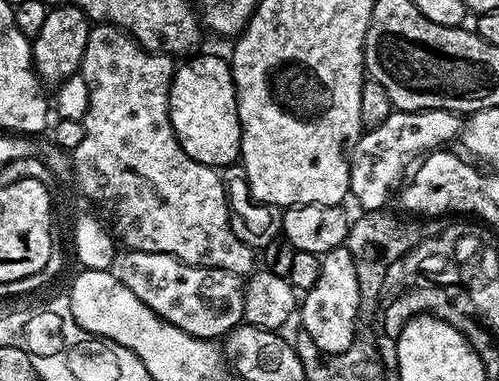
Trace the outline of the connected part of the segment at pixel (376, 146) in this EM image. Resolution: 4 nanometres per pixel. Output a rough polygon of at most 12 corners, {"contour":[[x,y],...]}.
{"contour":[[444,109],[394,111],[361,132],[349,192],[383,210],[406,166],[462,121]]}

